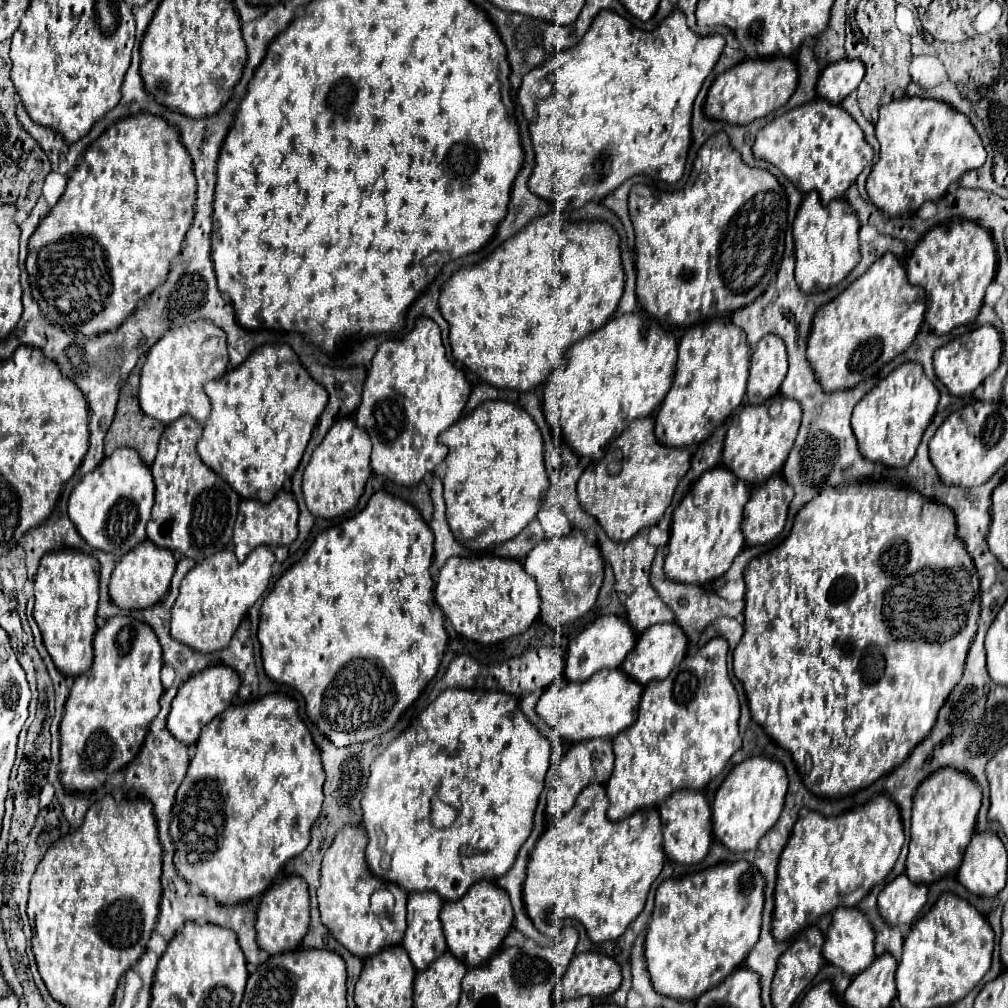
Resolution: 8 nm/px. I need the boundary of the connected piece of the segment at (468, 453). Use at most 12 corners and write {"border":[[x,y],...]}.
{"border":[[510,402],[444,430],[454,538],[502,544],[550,488],[544,438]]}

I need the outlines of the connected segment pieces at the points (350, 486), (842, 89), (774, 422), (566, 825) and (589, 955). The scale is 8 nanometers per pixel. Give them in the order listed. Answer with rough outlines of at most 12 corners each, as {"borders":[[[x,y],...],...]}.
{"borders":[[[336,422],[302,476],[308,510],[336,518],[358,504],[372,442]],[[860,60],[828,64],[818,96],[840,104],[858,88],[866,68]],[[780,398],[728,420],[722,462],[752,486],[794,446],[802,408]],[[590,784],[538,840],[538,932],[616,940],[664,866],[660,814],[608,818]],[[598,952],[572,958],[562,980],[566,1000],[608,996],[622,974],[616,960]]]}

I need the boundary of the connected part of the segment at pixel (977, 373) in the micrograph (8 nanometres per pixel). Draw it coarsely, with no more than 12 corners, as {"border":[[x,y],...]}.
{"border":[[980,326],[934,352],[954,396],[972,394],[1000,364],[1002,336]]}

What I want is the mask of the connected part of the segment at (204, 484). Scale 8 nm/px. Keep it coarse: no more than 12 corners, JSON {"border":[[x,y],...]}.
{"border":[[166,426],[150,466],[156,546],[202,562],[232,542],[240,496]]}

